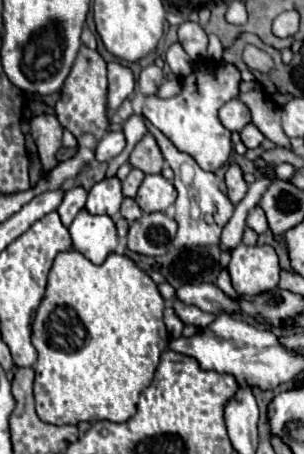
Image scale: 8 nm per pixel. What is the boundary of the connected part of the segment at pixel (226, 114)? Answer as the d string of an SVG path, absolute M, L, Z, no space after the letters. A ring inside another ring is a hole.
M230 99L226 105L220 109L220 121L228 131L240 133L248 123L252 123L250 109L240 101L240 99Z

